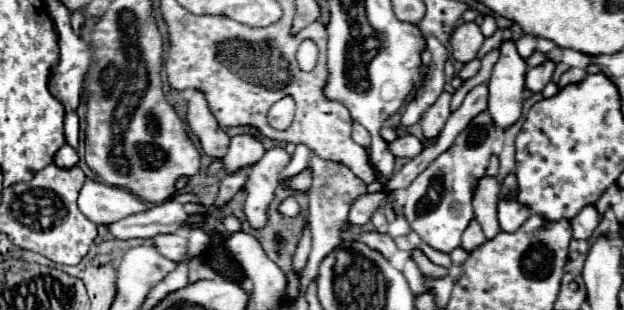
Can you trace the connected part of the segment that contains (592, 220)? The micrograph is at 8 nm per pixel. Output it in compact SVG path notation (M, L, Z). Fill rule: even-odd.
M587 206L583 208L583 212L579 212L579 216L575 216L575 220L571 220L571 228L573 228L573 238L575 240L589 240L593 230L597 228L601 216L597 214L595 206Z

